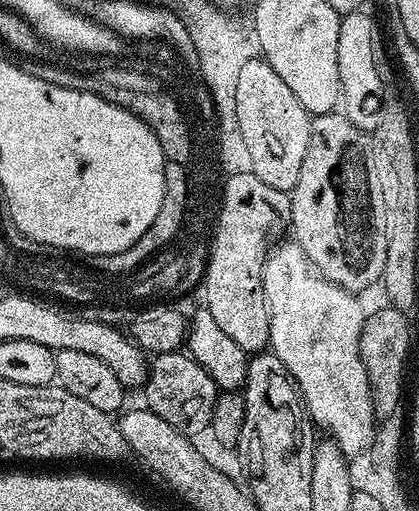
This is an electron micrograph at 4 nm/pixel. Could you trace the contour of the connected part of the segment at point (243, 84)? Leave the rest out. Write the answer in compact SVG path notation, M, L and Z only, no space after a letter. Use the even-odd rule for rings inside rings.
M254 57L243 65L239 72L239 80L235 93L236 117L239 120L239 129L247 146L247 155L251 157L250 170L261 181L272 188L289 193L294 185L298 183L299 172L302 169L303 159L306 157L306 147L310 144L310 125L312 116L302 105L302 102L295 97L295 93L284 84L279 73L271 69L271 65L263 57Z

